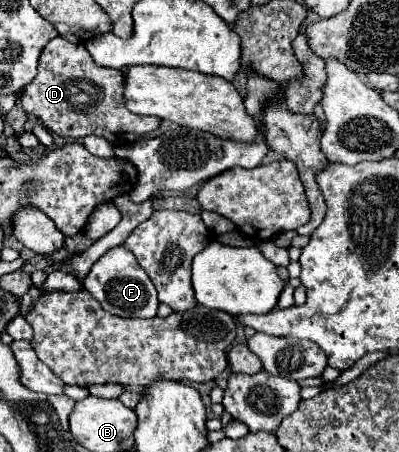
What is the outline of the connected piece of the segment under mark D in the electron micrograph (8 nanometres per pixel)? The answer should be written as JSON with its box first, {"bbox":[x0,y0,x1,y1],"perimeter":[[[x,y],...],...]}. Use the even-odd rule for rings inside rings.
{"bbox":[20,37,160,145],"perimeter":[[[56,37],[48,41],[44,51],[40,53],[38,75],[28,87],[22,89],[20,105],[26,113],[38,117],[48,131],[60,137],[82,139],[88,135],[98,135],[114,145],[126,145],[158,129],[160,119],[128,111],[122,95],[122,89],[126,85],[124,79],[126,77],[120,69],[96,65],[84,45]],[[110,119],[114,119],[114,125],[110,123]]]}

